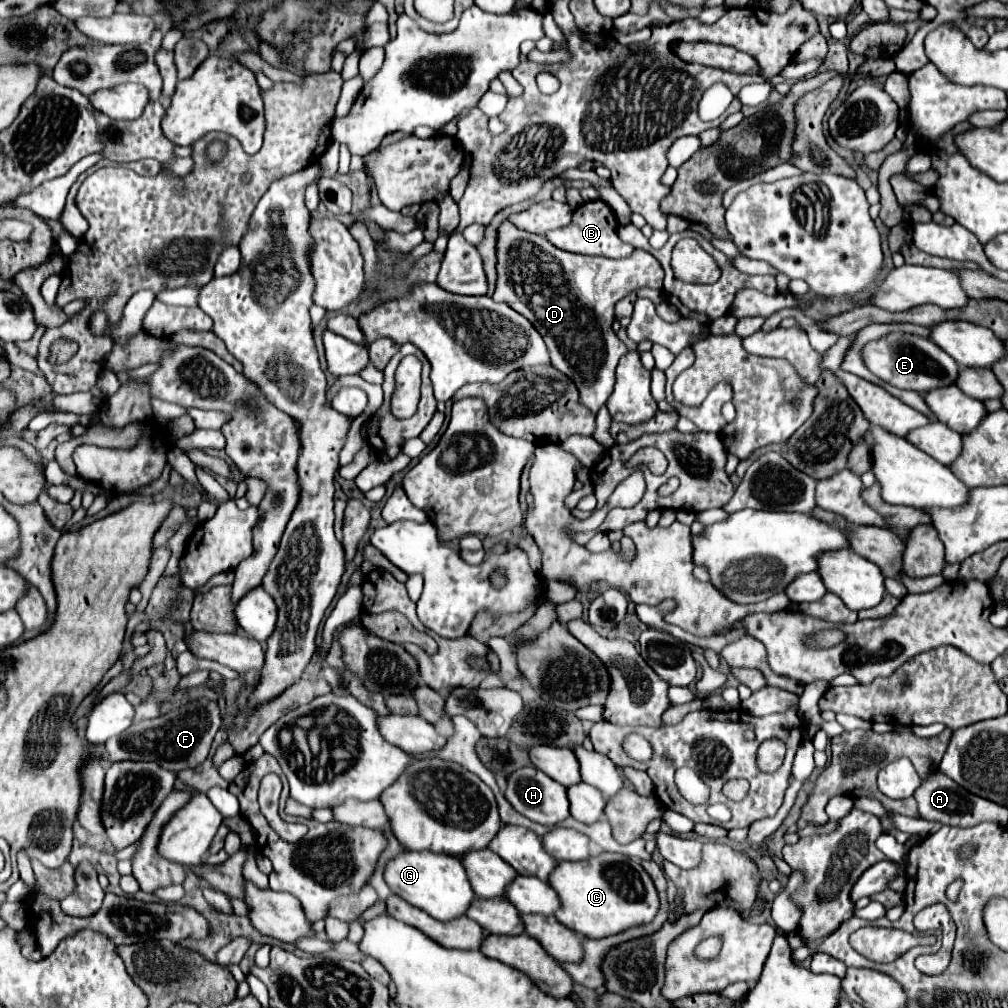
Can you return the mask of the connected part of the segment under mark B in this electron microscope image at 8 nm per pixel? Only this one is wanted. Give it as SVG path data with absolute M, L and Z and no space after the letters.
M587 201L581 207L577 207L573 211L573 219L567 227L563 229L555 229L549 231L545 235L557 249L569 251L569 253L581 253L581 255L601 255L601 257L609 257L609 259L621 259L631 255L633 247L623 243L617 237L617 217L611 211L611 207L603 201Z

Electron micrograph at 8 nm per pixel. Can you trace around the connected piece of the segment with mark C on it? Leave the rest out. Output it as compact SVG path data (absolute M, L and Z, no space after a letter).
M599 853L583 861L563 861L551 871L549 885L561 901L561 907L555 911L555 919L571 931L591 939L615 935L627 927L649 923L659 909L655 885L641 861L621 853Z

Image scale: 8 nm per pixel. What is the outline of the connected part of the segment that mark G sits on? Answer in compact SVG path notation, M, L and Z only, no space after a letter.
M403 851L391 861L387 861L383 879L389 889L411 903L413 907L423 909L439 921L449 921L453 917L465 915L471 899L475 897L467 873L463 871L461 859L451 855L435 855L431 851Z

